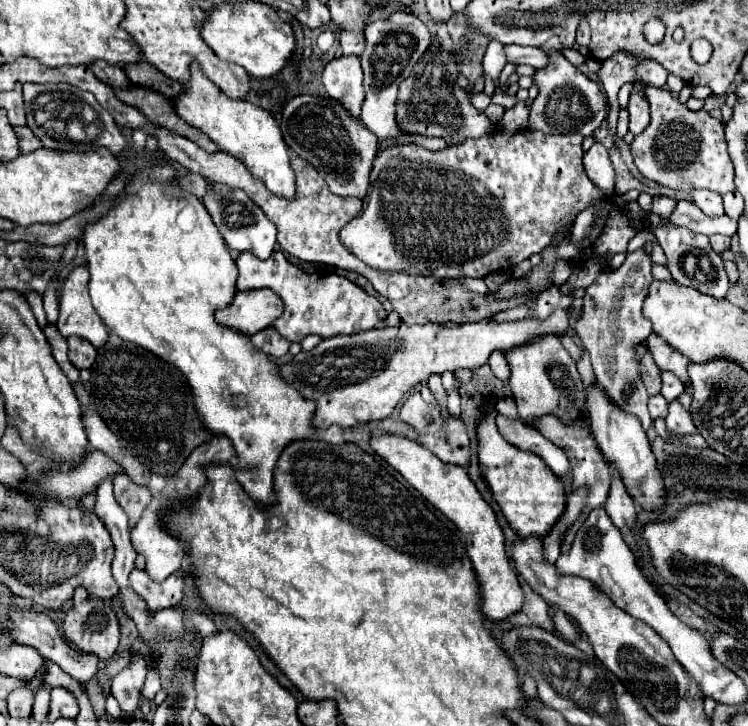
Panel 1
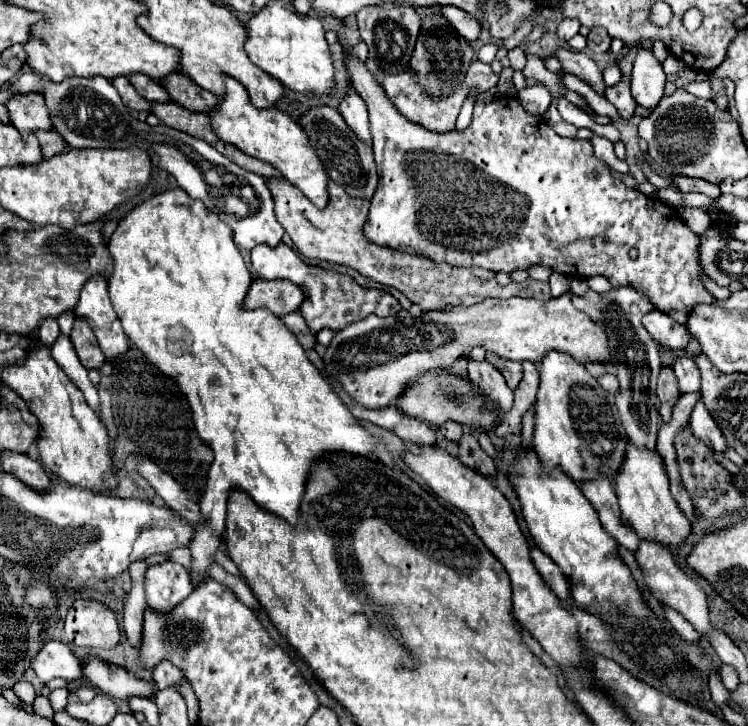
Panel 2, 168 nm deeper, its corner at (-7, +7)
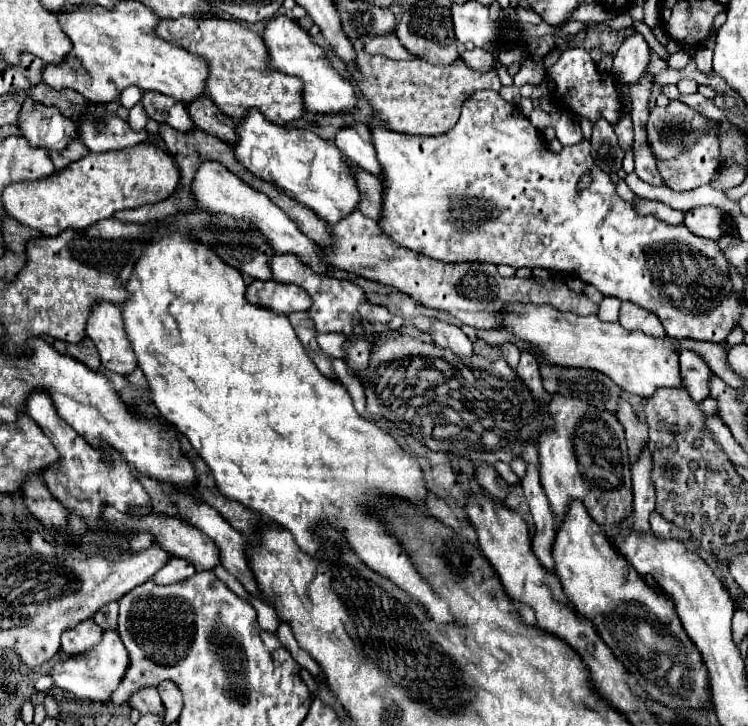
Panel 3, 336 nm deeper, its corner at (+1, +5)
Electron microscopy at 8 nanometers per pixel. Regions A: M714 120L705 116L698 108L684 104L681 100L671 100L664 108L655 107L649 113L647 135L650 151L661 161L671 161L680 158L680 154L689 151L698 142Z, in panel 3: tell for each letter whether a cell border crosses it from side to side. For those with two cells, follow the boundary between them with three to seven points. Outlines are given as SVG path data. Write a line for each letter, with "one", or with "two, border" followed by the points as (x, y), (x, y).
A: one

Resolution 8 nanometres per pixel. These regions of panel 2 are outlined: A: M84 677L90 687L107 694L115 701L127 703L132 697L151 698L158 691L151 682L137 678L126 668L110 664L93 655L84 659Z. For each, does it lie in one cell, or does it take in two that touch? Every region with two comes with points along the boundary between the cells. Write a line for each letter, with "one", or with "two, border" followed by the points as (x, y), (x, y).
A: one

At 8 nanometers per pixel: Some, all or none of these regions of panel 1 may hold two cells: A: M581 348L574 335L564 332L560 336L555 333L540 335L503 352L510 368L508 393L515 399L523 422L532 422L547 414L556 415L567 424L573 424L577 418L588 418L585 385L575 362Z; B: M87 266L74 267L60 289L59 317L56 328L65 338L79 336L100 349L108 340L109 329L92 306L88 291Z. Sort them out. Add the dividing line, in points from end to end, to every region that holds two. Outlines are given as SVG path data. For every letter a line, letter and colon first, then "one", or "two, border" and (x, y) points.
A: two, border (559, 336), (561, 345), (575, 359)
B: one

